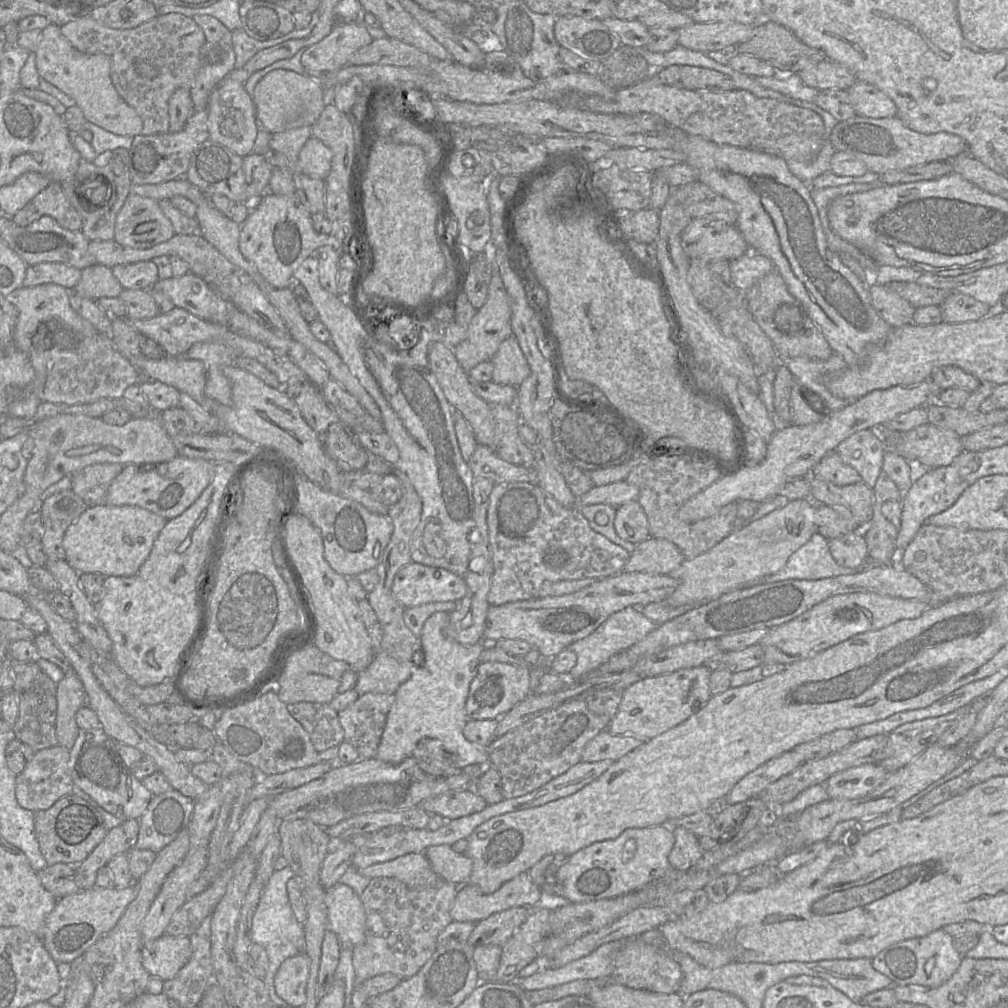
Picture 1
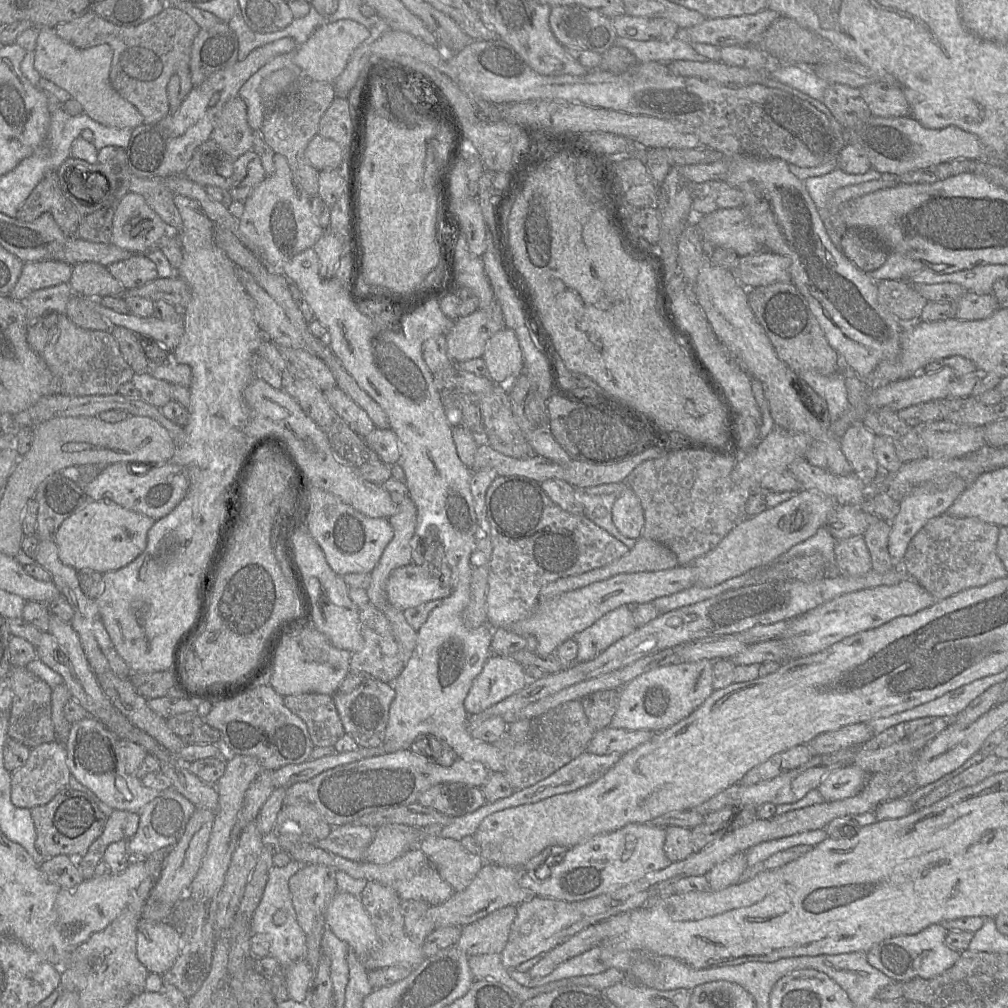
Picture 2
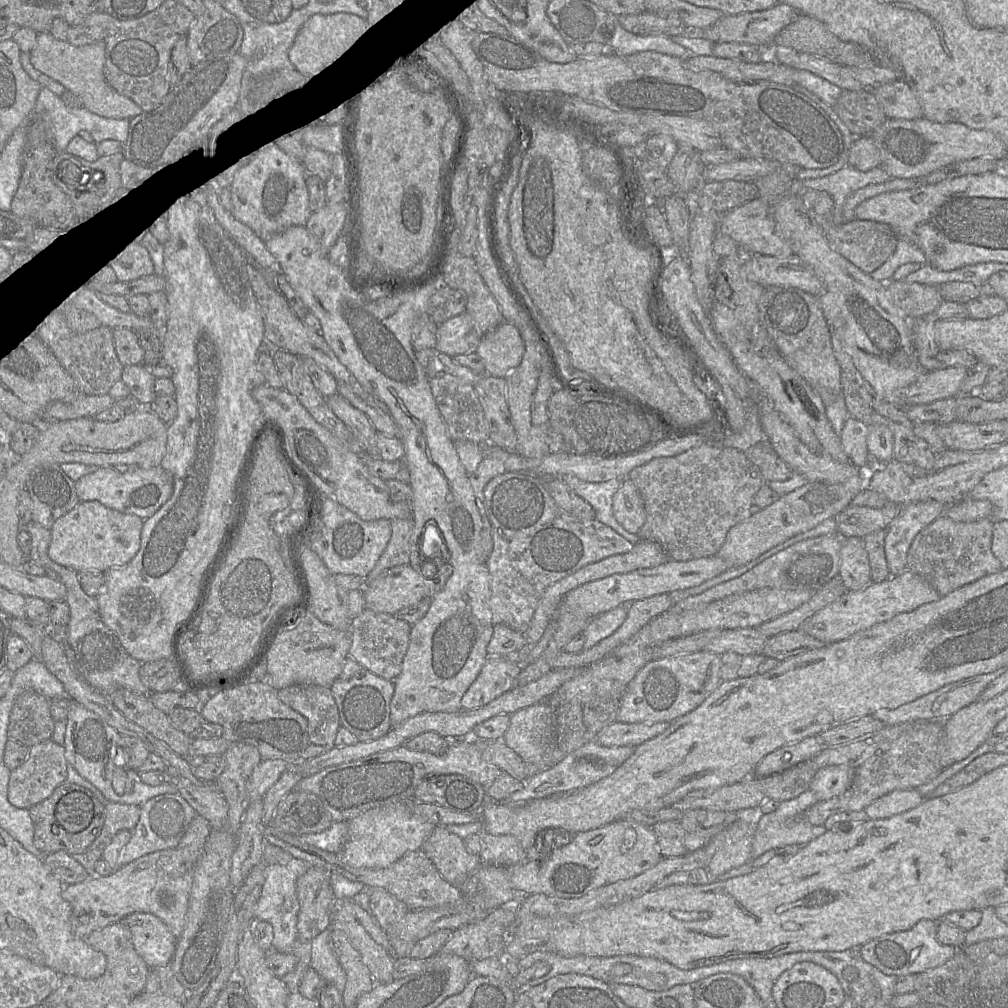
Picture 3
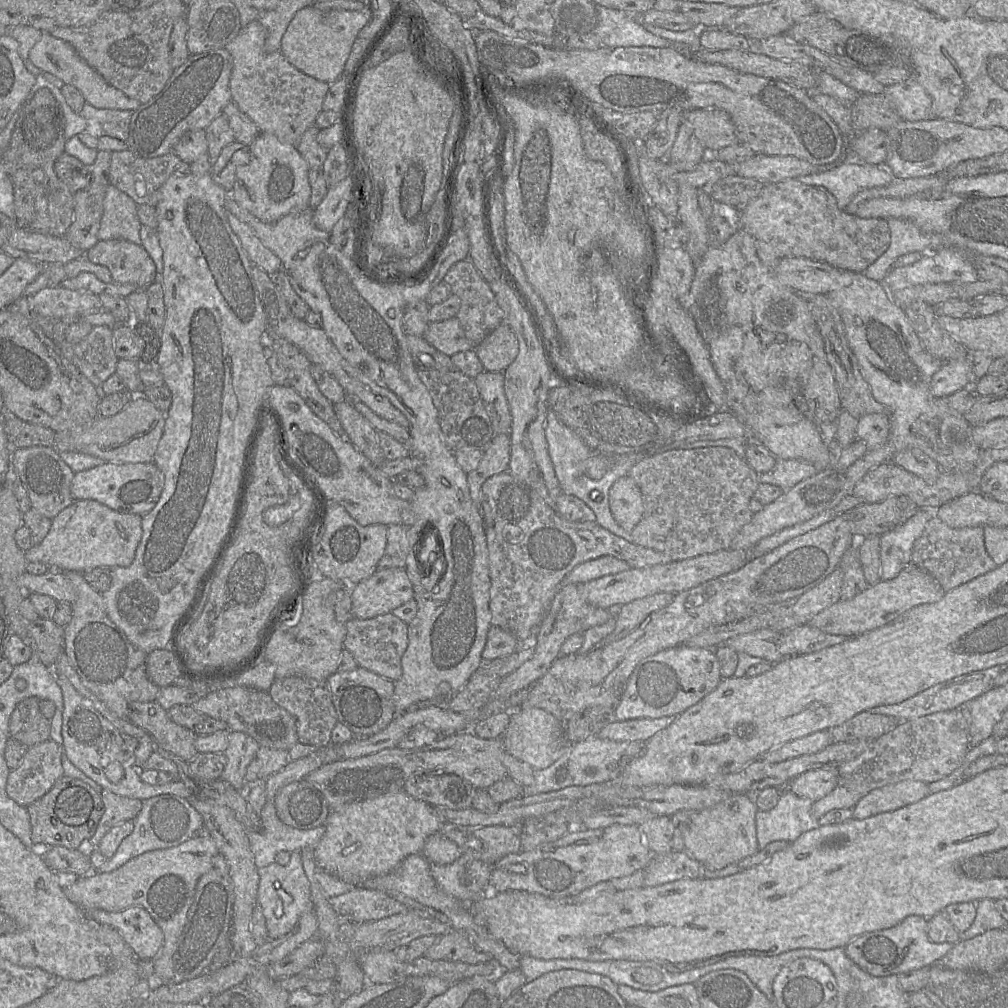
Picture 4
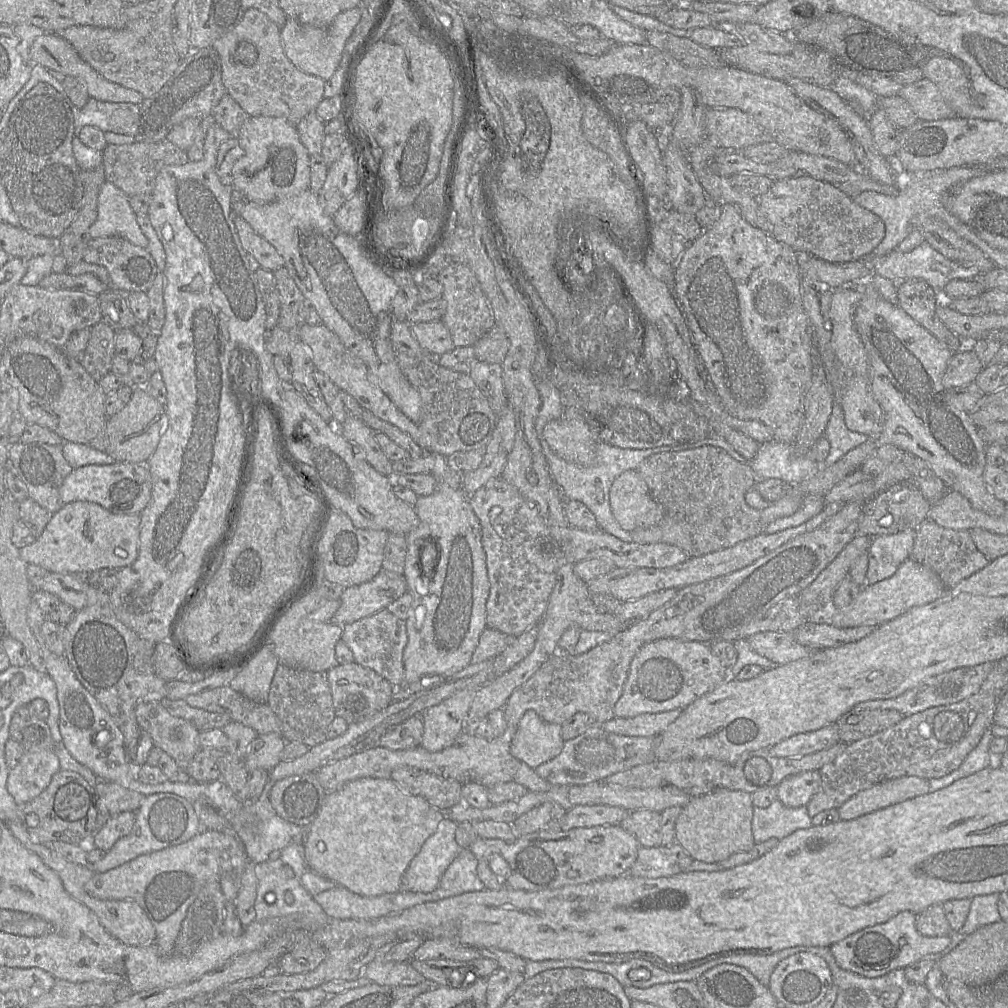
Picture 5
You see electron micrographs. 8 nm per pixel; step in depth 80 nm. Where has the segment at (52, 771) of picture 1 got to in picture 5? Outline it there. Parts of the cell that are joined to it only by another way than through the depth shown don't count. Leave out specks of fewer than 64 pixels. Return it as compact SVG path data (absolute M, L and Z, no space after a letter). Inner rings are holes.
M53 749L24 752L17 766L9 770L7 790L15 803L23 806L43 792L59 770Z

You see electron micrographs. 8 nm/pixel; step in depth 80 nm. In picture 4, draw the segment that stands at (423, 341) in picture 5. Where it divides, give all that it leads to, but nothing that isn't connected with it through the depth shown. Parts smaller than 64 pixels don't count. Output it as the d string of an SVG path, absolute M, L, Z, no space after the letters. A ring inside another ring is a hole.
M456 317L430 323L423 338L438 351L448 356L474 349Z

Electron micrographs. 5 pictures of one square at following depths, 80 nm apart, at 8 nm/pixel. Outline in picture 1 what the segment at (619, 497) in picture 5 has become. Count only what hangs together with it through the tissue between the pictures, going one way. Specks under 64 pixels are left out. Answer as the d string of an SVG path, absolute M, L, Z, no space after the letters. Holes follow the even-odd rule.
M631 500L616 508L614 528L617 535L635 545L649 538L649 523L638 500Z

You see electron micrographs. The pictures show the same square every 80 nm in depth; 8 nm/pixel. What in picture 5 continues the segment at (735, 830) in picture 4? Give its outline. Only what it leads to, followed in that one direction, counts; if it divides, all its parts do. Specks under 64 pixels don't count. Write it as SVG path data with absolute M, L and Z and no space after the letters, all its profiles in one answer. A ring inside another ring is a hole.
M717 789L692 797L676 820L675 840L693 859L707 863L717 863L732 854L750 851L755 845L753 808L752 795L744 791Z

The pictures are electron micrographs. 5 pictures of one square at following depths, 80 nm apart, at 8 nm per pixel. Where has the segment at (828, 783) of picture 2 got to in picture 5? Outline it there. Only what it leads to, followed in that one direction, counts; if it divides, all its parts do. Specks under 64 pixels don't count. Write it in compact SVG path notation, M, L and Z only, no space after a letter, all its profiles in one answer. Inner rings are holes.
M807 771L784 779L777 788L777 799L786 807L807 806L821 786L820 772Z

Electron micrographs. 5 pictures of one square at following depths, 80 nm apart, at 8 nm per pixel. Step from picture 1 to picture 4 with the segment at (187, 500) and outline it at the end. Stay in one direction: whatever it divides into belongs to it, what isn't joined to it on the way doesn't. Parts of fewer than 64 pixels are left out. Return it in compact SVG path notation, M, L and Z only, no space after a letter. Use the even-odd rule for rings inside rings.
M106 462L74 474L71 495L75 500L96 500L120 513L143 516L154 509L164 487L164 476L154 463Z

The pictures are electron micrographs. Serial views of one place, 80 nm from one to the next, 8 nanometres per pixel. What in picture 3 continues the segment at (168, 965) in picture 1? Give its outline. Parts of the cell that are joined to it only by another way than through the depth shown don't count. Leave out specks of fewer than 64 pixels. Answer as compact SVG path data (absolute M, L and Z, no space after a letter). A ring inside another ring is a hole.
M147 912L129 914L122 921L131 932L136 952L151 970L170 964L177 939L165 922Z

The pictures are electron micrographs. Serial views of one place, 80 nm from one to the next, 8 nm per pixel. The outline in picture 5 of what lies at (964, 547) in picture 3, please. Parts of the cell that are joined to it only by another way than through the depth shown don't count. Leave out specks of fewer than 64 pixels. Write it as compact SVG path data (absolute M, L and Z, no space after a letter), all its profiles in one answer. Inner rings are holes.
M927 519L916 529L911 558L932 569L947 588L953 588L991 562L977 549L970 531L943 528L931 519Z

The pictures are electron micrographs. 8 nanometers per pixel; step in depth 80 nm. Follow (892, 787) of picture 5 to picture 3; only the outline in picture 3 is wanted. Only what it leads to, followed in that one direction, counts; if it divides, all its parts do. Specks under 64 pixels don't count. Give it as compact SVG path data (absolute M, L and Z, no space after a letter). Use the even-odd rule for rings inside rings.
M916 789L895 790L876 799L864 811L869 819L888 818L917 807L924 799Z

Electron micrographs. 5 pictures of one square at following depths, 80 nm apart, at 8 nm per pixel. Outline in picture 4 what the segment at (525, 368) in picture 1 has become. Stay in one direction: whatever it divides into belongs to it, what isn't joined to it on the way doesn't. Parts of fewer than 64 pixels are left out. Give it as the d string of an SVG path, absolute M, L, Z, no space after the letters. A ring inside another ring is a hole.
M502 322L475 347L475 351L486 371L503 373L517 357L519 344L513 330Z

